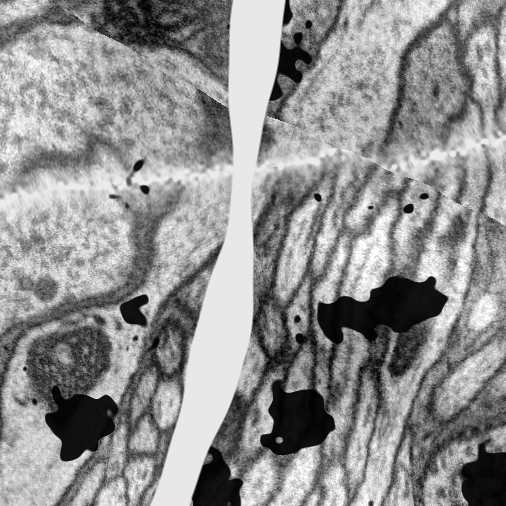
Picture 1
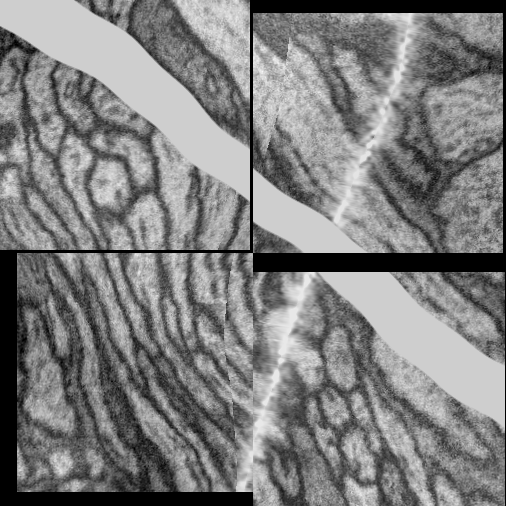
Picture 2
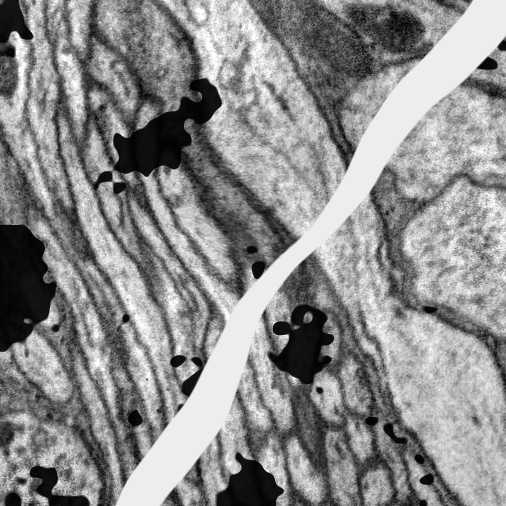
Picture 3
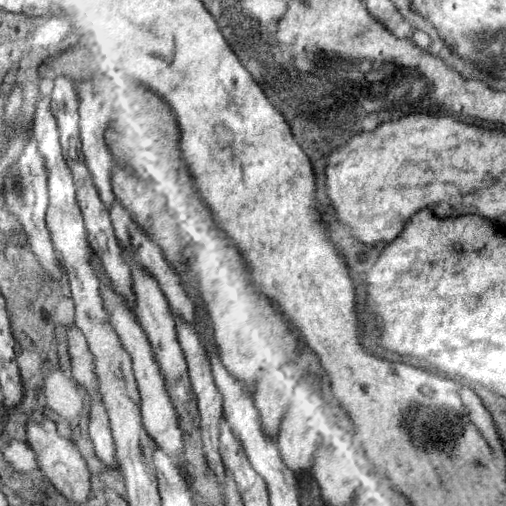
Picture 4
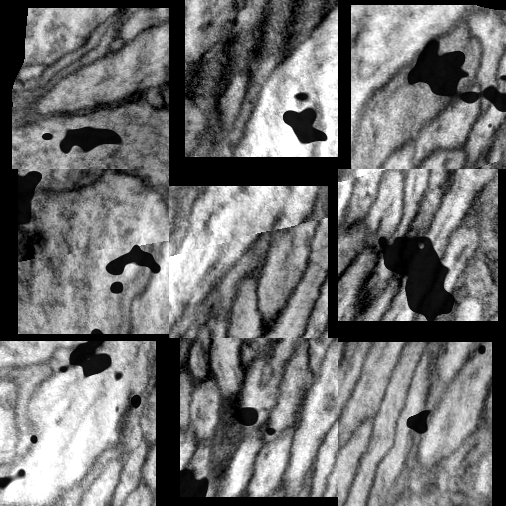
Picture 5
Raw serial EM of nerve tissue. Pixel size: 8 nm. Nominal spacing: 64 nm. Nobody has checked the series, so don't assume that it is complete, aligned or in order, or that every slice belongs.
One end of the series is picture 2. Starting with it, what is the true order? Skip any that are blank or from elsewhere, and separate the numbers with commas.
2, 5, 3, 4, 1

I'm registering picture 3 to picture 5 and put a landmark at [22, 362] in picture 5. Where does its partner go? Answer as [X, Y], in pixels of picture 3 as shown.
[496, 323]

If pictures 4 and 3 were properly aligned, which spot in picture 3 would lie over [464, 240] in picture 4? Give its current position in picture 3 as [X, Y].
[490, 207]

